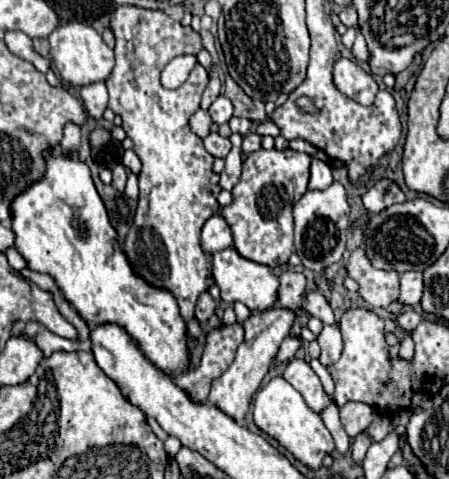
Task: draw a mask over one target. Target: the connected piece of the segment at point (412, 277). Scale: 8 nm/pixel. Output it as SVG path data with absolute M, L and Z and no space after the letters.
M410 271L400 279L400 301L404 305L416 305L422 299L422 273Z

